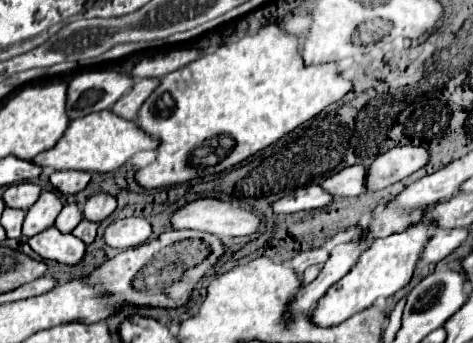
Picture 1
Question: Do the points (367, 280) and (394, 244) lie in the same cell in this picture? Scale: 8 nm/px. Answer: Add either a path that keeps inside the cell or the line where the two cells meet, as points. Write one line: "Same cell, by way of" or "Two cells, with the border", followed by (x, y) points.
Same cell, by way of (376, 259)

